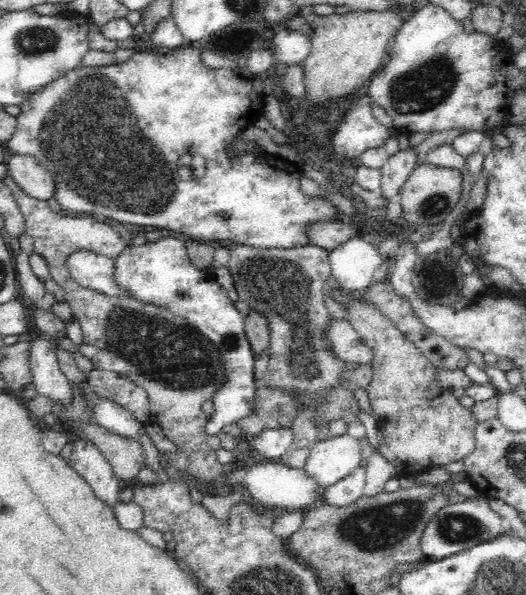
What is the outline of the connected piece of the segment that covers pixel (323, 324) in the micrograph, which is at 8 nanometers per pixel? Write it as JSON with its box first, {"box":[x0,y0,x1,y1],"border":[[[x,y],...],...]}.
{"box":[227,244,351,468],"border":[[[233,244],[227,267],[234,280],[239,300],[246,302],[251,310],[263,314],[270,327],[269,363],[264,376],[262,376],[264,385],[269,385],[270,388],[296,390],[300,394],[300,400],[304,402],[305,408],[308,408],[298,414],[290,426],[294,432],[295,443],[290,446],[286,455],[277,460],[289,468],[304,468],[307,456],[318,442],[319,430],[316,427],[316,419],[314,419],[314,404],[316,404],[314,400],[318,400],[318,394],[326,392],[328,388],[340,388],[342,378],[351,374],[351,371],[348,371],[347,374],[344,373],[342,368],[348,362],[334,357],[330,343],[324,337],[331,318],[324,301],[324,282],[332,277],[328,250],[310,244],[288,249],[264,249]]]}

